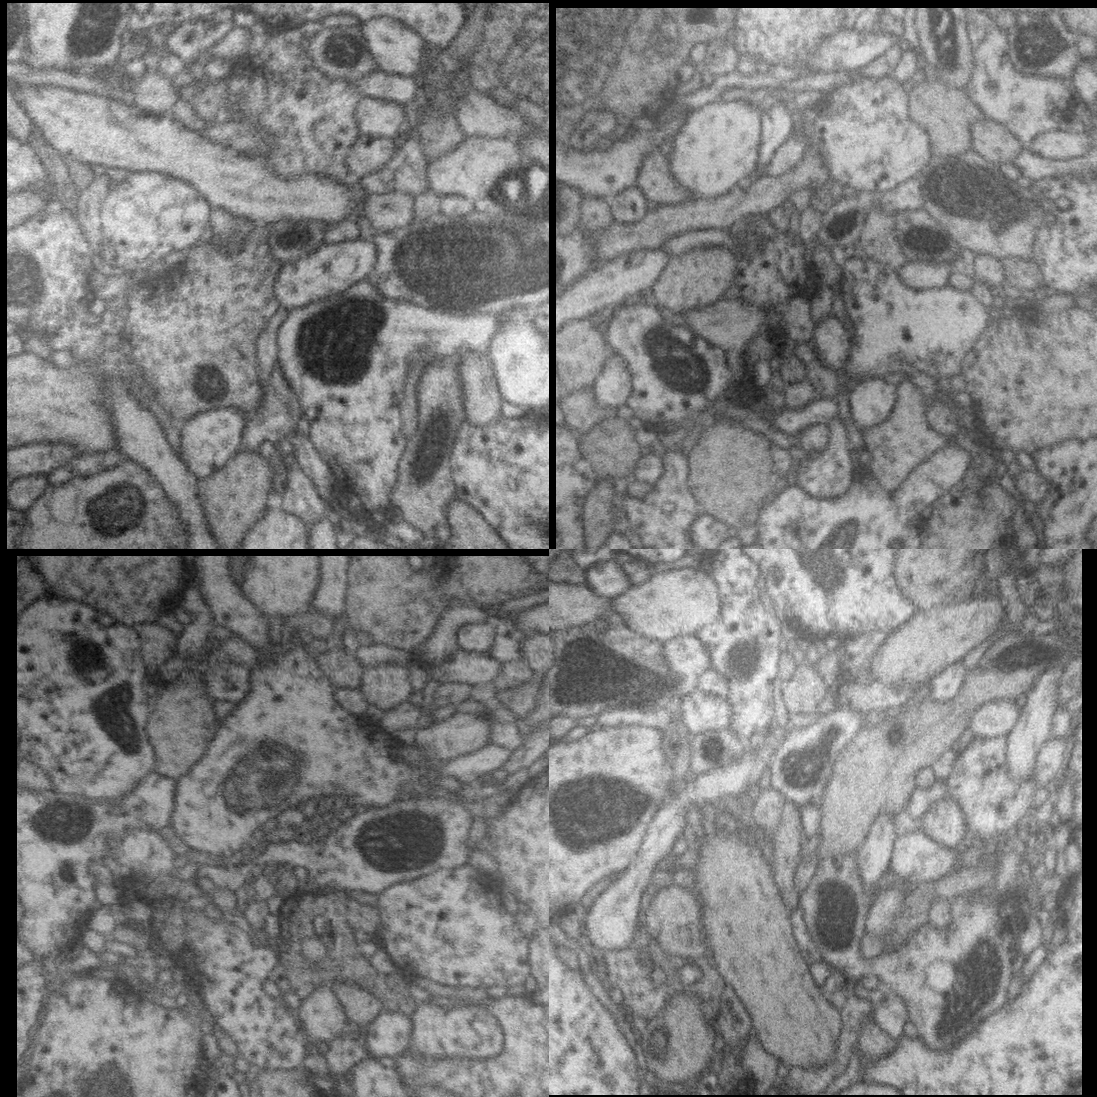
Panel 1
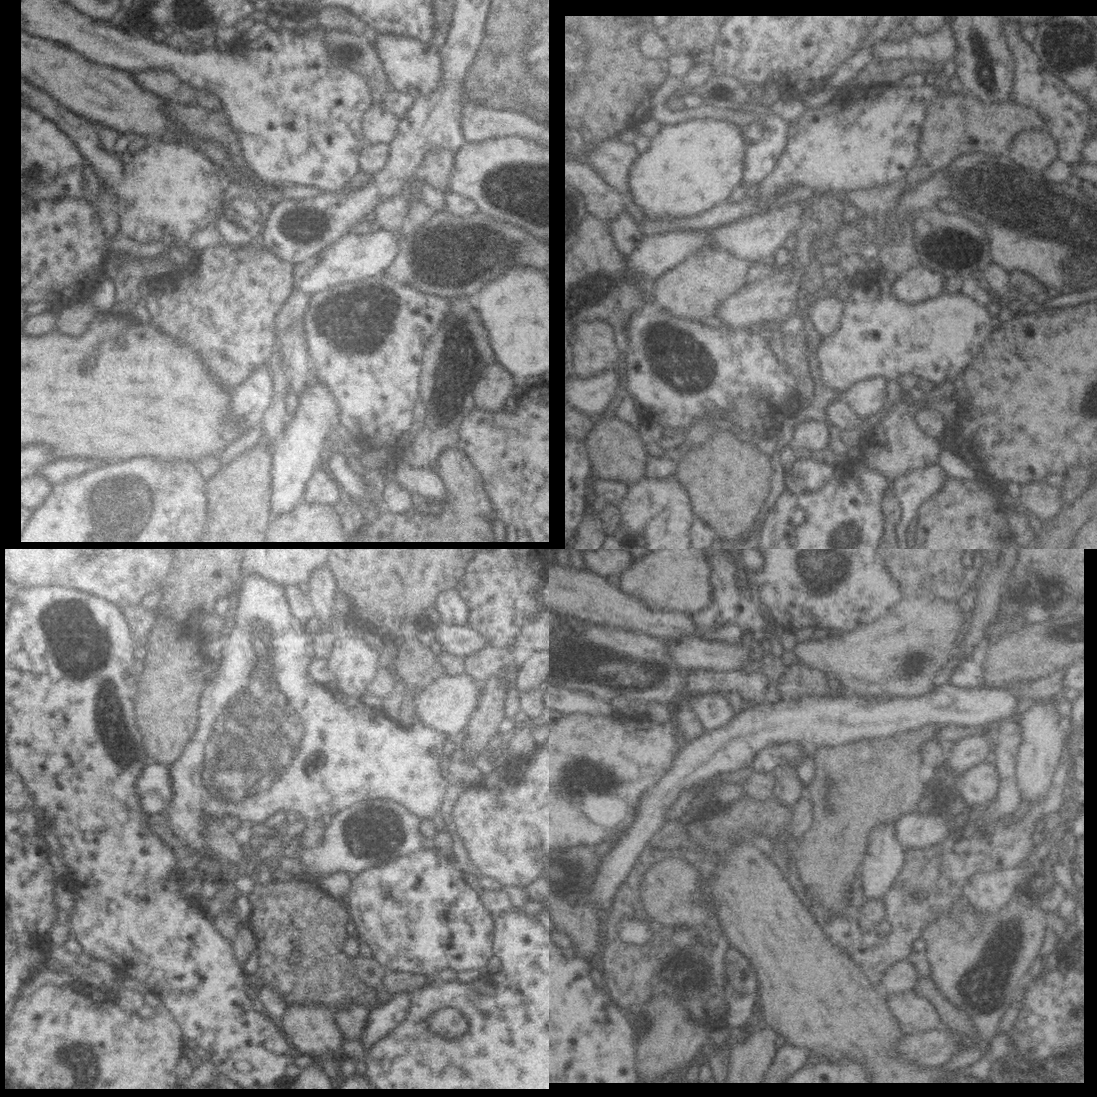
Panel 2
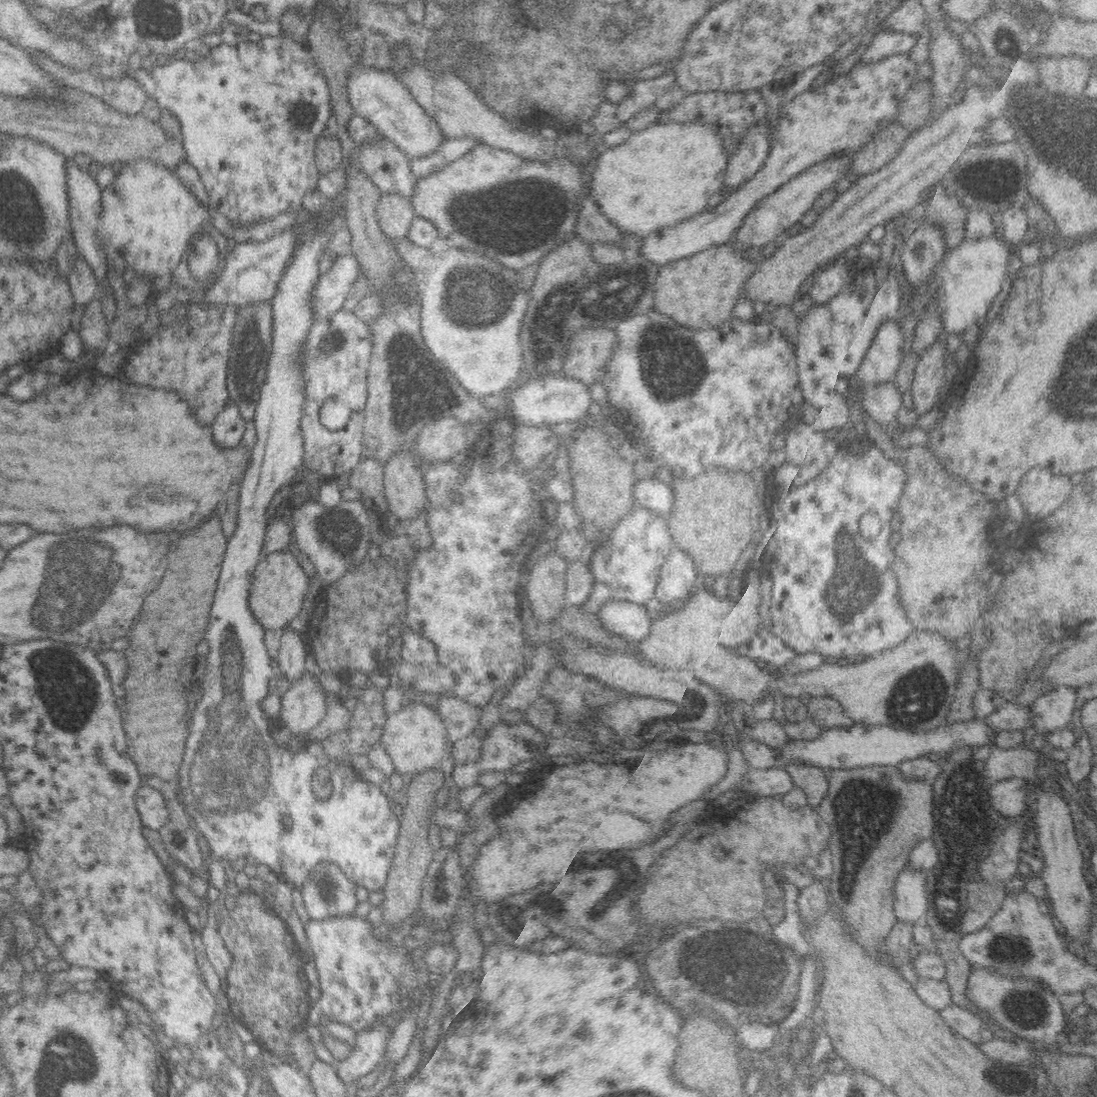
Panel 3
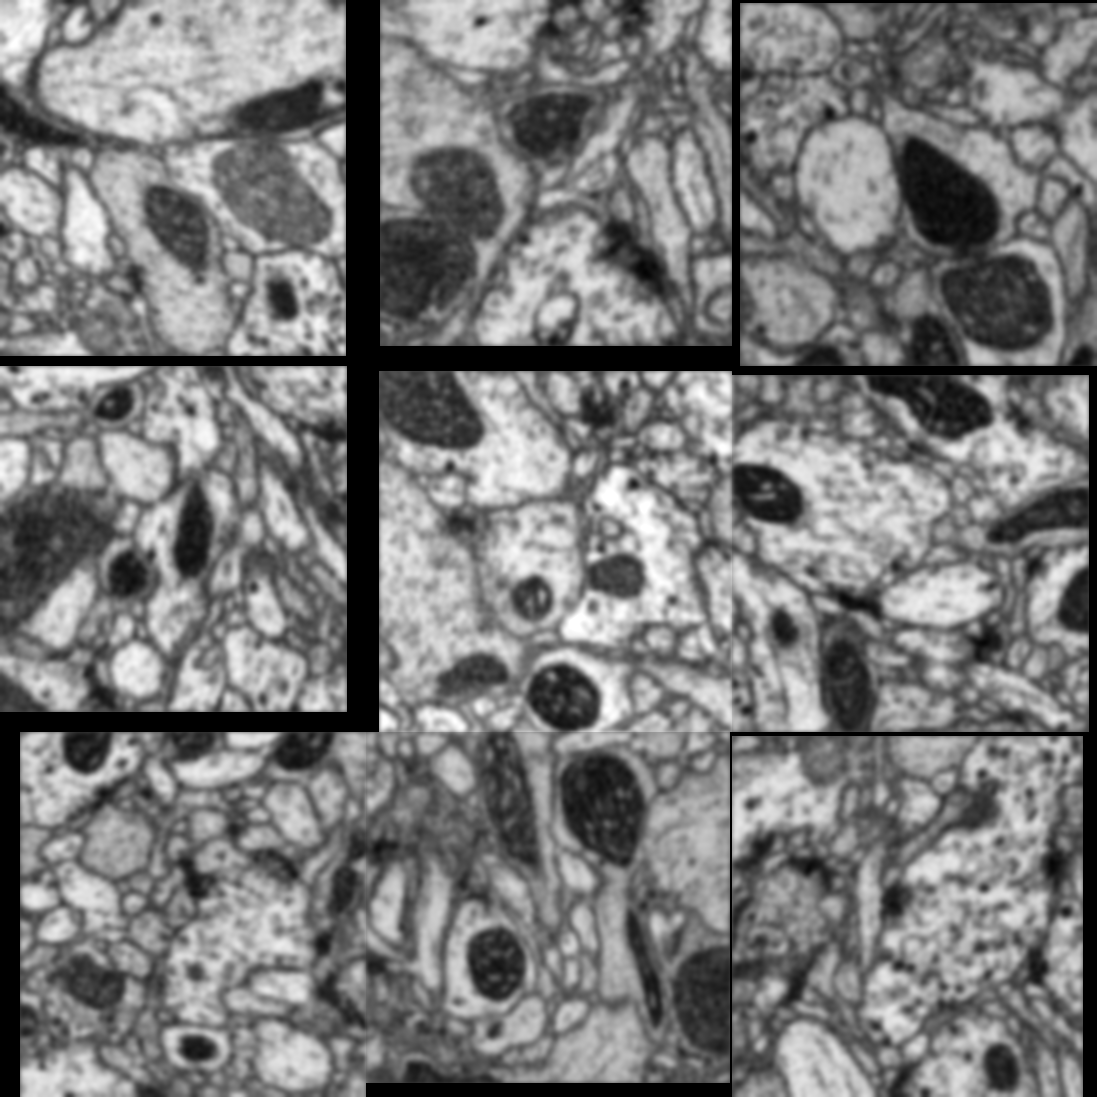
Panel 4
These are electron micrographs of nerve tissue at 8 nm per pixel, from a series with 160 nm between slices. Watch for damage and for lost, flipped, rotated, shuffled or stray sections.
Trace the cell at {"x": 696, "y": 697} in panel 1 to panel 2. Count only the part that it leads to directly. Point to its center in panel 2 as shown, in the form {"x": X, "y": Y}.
{"x": 714, "y": 710}

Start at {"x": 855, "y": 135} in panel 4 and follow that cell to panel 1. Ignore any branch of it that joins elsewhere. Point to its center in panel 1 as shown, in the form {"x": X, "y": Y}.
{"x": 715, "y": 148}

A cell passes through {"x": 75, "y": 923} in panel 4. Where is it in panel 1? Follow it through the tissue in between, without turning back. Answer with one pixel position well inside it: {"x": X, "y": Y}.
{"x": 608, "y": 580}

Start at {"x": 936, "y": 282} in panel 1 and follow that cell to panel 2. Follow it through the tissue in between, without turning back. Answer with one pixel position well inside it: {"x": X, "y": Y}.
{"x": 921, "y": 283}

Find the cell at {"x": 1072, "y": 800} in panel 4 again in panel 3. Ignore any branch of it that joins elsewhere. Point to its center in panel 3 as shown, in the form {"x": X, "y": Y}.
{"x": 0, "y": 797}

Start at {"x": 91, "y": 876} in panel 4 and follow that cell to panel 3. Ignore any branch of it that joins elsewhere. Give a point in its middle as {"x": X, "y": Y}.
{"x": 628, "y": 567}

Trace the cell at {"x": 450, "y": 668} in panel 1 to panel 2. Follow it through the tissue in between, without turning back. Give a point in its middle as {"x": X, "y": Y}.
{"x": 459, "y": 640}

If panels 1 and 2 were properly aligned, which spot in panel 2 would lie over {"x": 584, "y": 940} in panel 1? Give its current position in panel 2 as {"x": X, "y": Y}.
{"x": 573, "y": 919}

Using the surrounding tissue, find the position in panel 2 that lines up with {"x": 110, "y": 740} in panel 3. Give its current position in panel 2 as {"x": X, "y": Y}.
{"x": 120, "y": 714}

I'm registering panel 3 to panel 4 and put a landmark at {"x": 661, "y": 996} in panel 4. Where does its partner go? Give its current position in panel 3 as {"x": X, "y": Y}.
{"x": 811, "y": 976}

